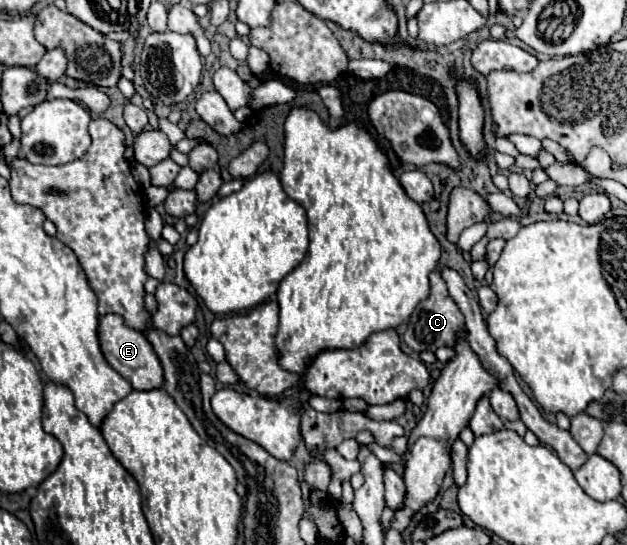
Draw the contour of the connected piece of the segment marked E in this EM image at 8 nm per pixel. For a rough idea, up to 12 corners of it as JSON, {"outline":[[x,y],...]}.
{"outline":[[119,314],[99,316],[109,366],[135,390],[163,386],[153,346]]}

